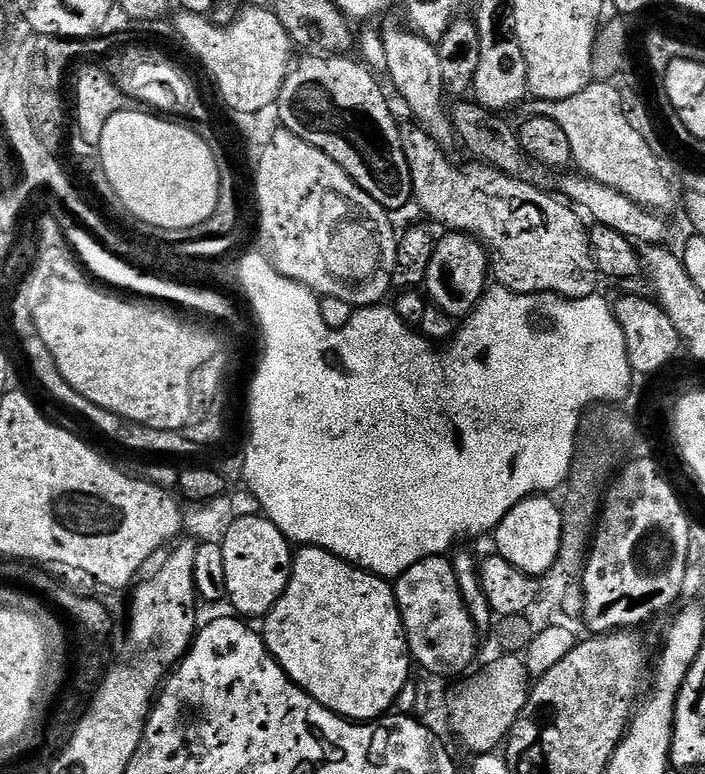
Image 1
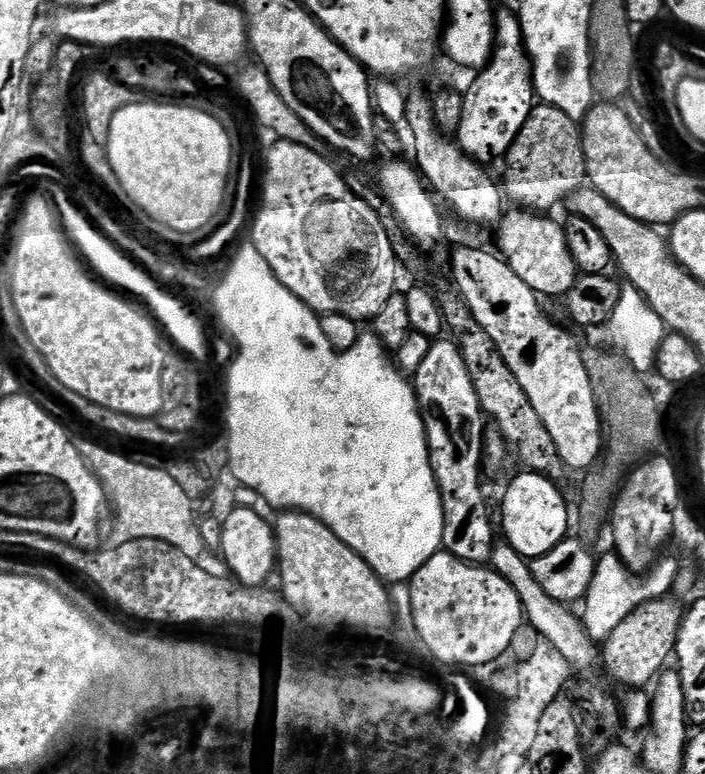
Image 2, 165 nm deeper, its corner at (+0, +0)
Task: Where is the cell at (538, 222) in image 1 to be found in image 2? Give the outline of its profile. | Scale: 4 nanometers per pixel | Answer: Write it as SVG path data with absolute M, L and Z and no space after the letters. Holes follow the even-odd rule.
M511 209L501 217L498 225L499 253L507 261L530 290L534 290L541 298L547 296L567 297L568 292L576 284L578 269L570 254L570 246L566 242L564 224L551 220L548 214L530 212L527 209Z

